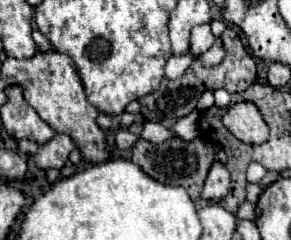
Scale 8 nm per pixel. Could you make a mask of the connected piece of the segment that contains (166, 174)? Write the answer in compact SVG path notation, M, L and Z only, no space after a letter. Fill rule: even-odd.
M137 139L135 147L133 147L133 157L131 161L137 163L145 175L149 175L151 179L163 183L163 185L177 185L187 189L189 197L193 201L199 201L207 171L211 167L215 159L215 149L209 141L205 139L195 139L195 141L181 141L181 139L169 139L163 143L151 143L145 139Z

